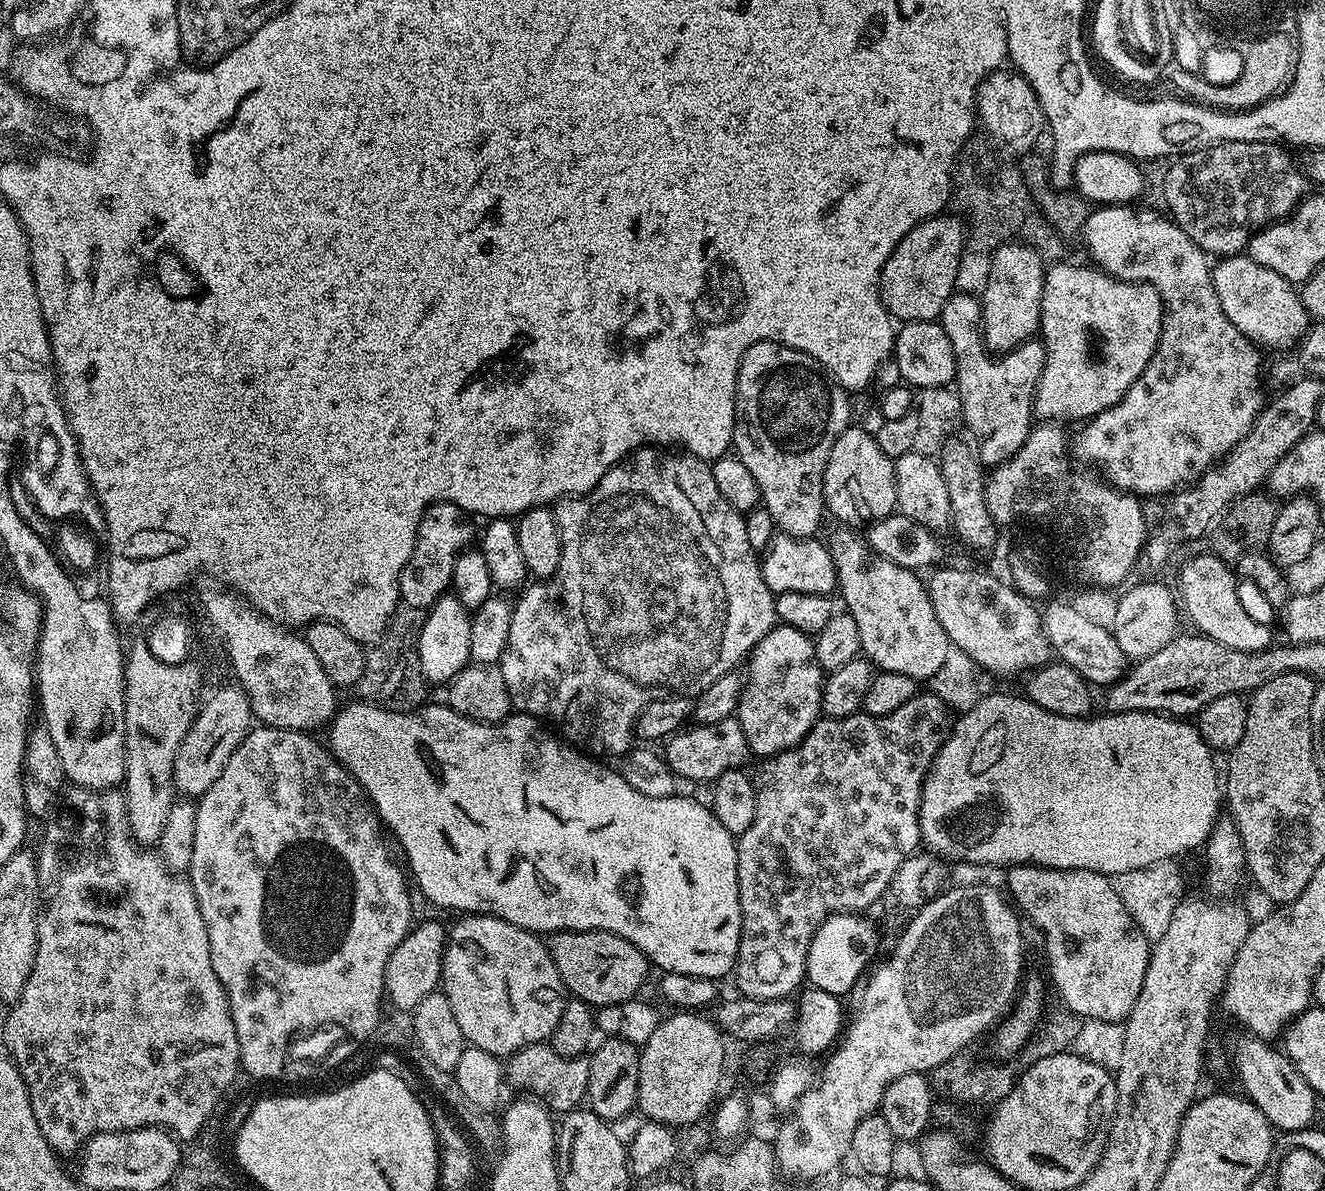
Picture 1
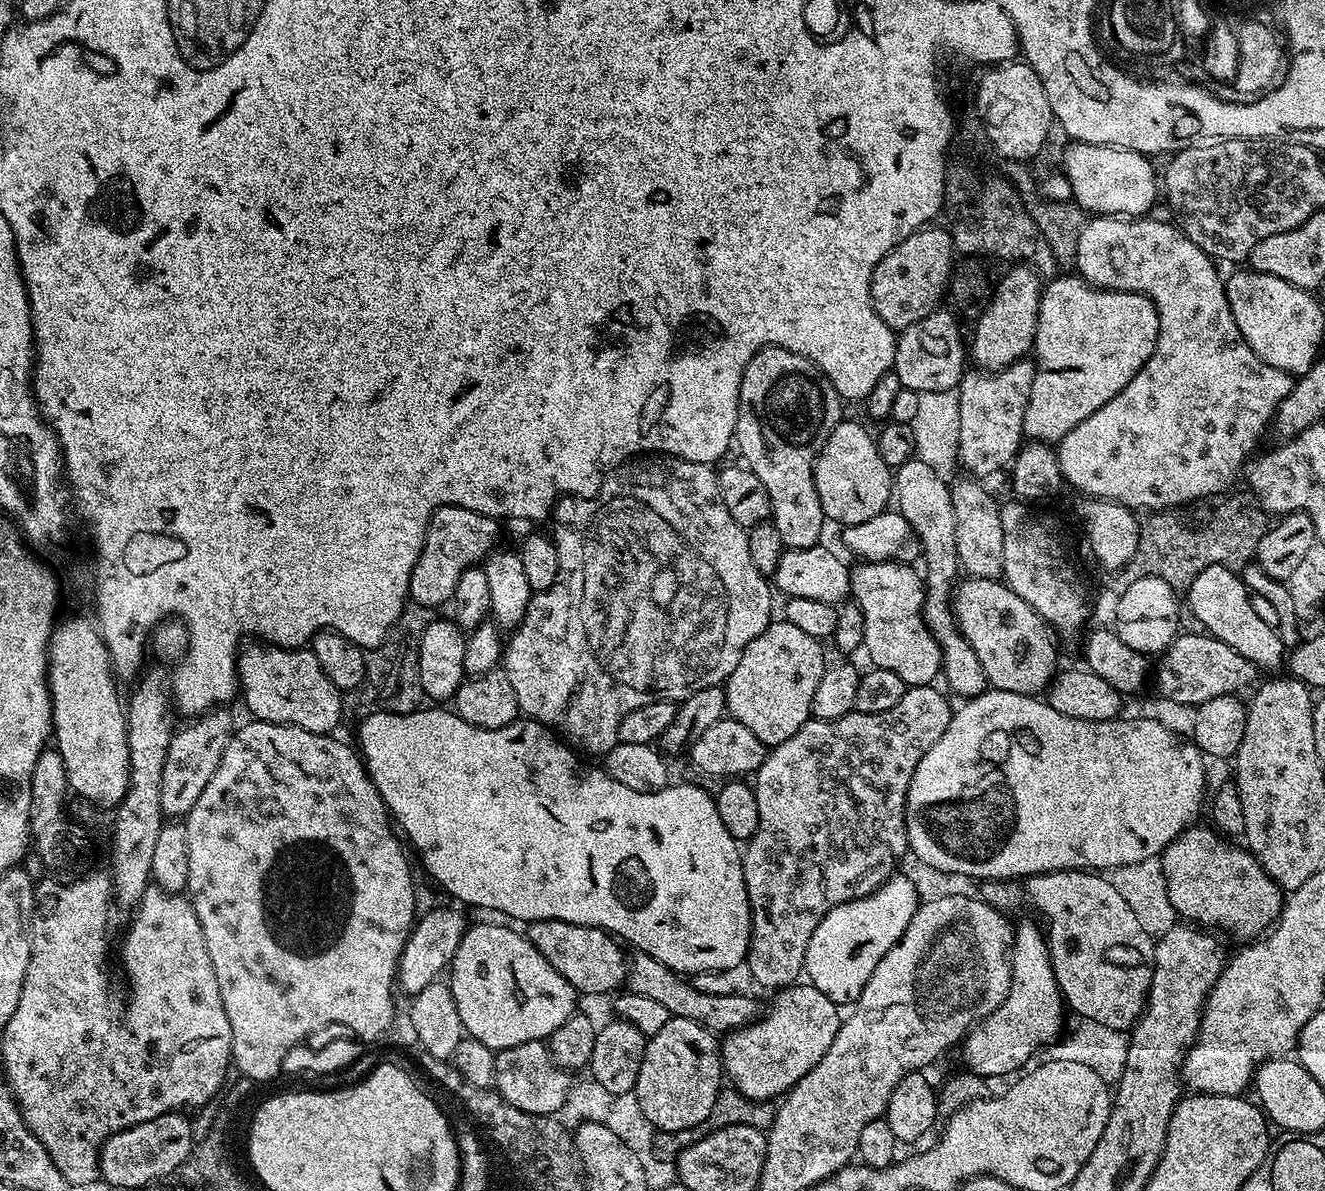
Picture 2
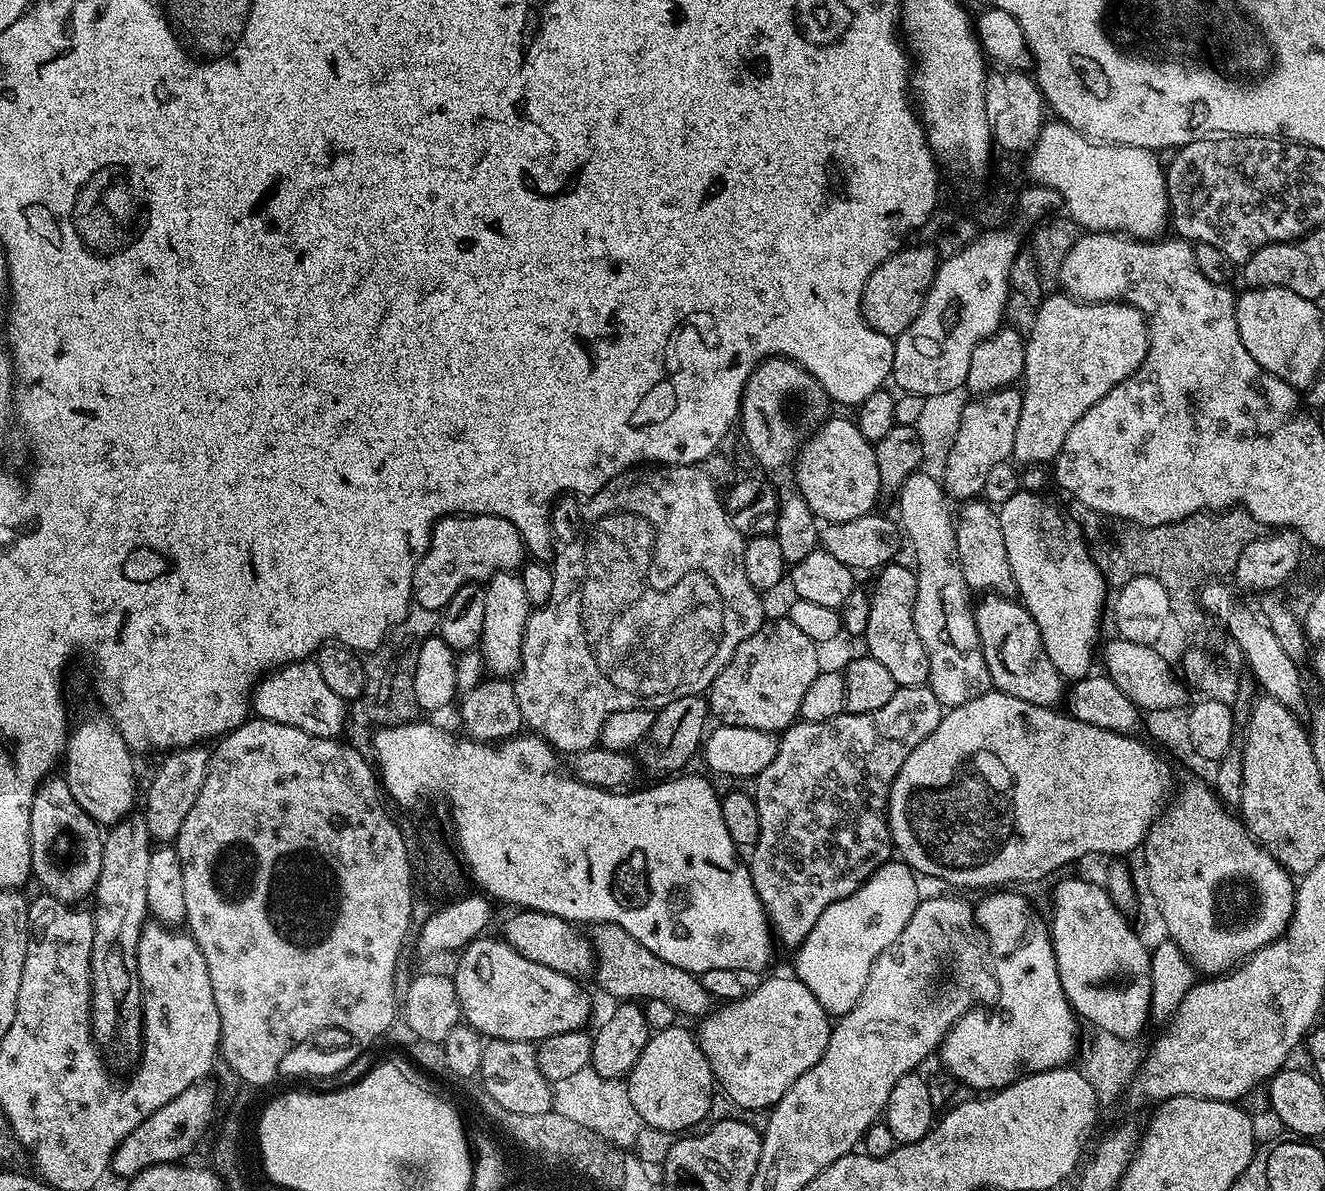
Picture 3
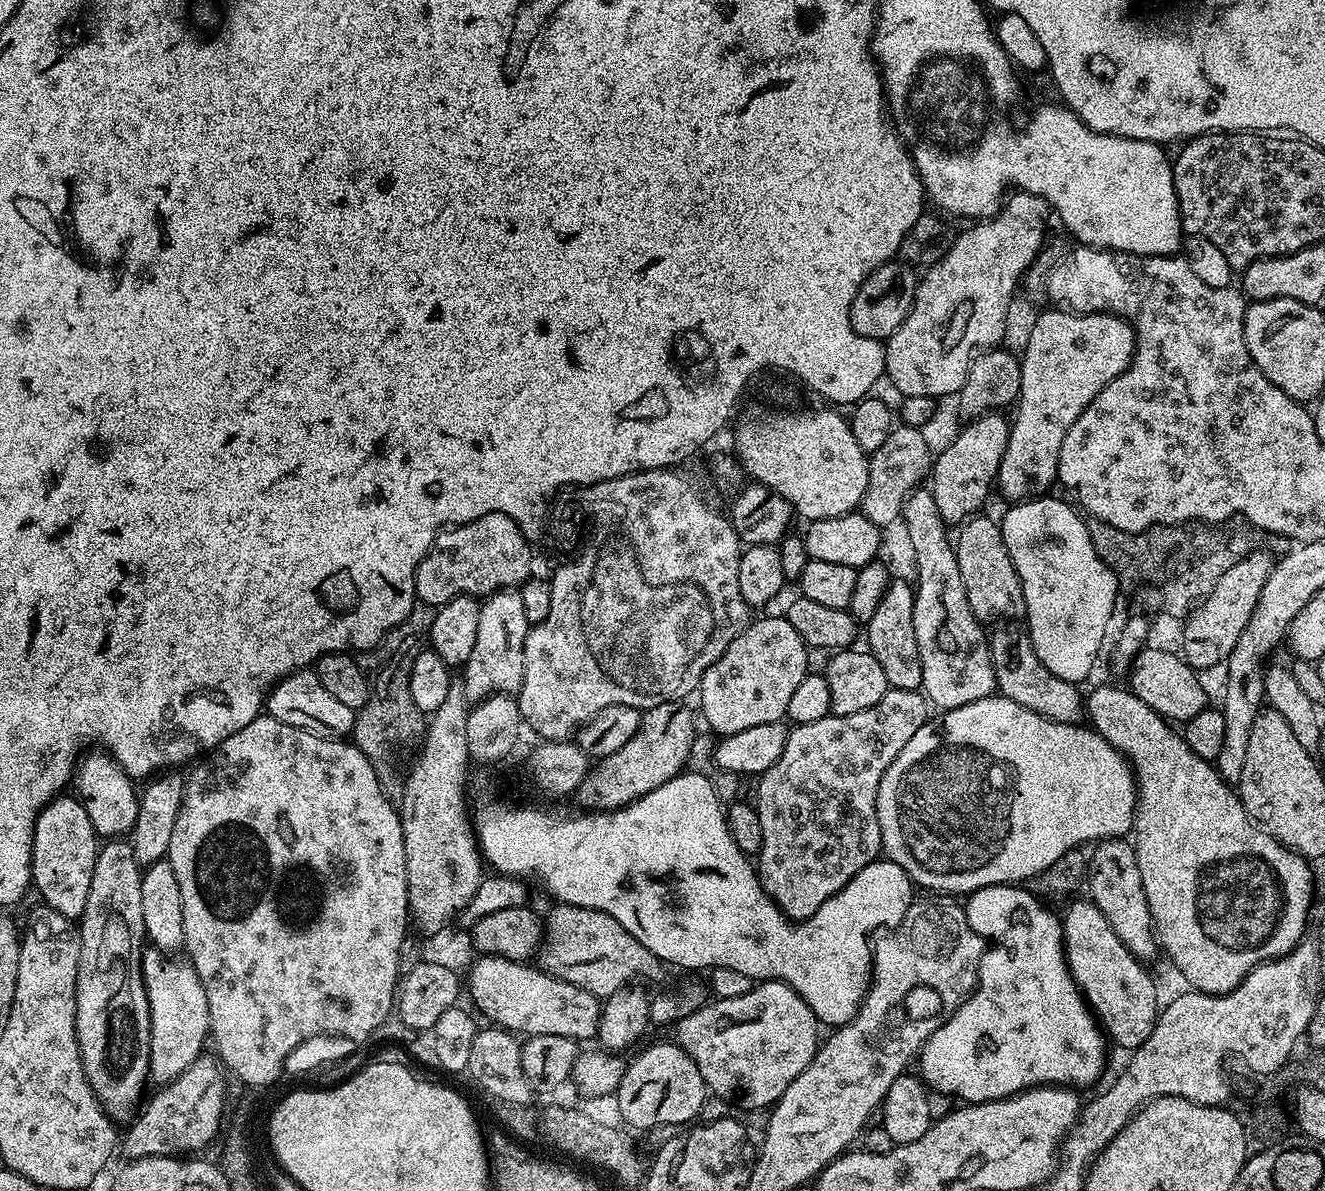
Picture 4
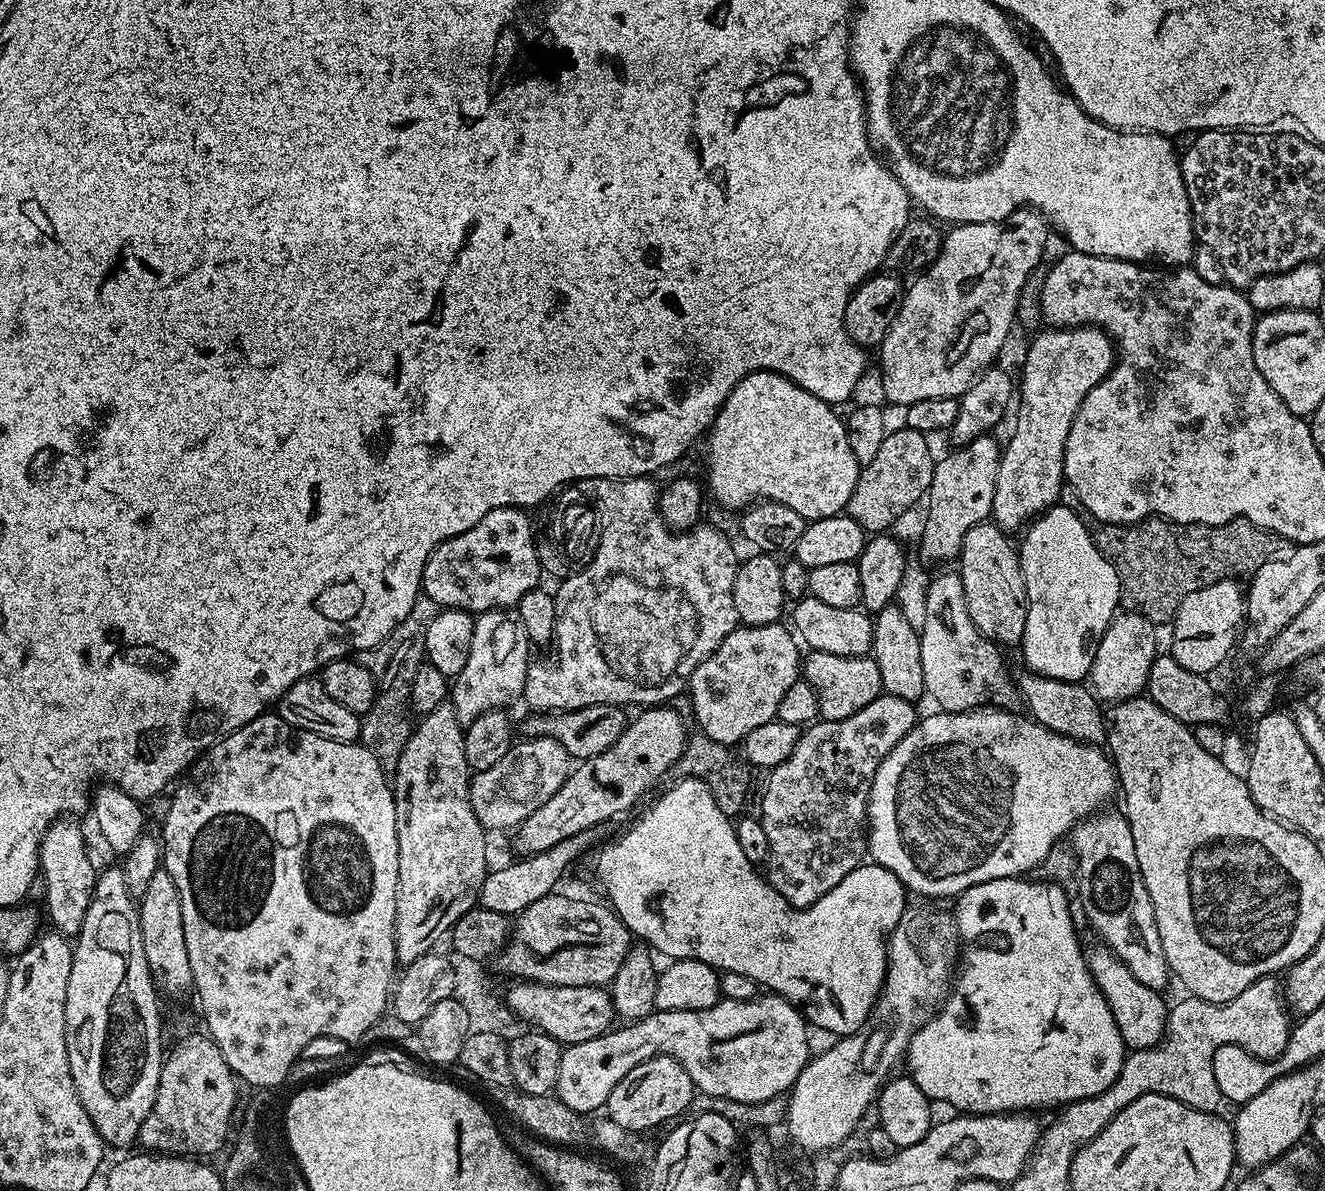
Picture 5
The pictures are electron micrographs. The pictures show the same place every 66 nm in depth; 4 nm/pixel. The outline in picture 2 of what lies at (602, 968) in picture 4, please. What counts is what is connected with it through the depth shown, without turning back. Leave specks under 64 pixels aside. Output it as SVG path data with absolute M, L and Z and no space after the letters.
M639 950L631 953L630 959L626 964L626 988L627 991L633 992L634 994L643 994L646 998L654 998L654 1002L658 1002L662 1006L666 1006L669 1017L677 1016L678 1018L690 1018L694 1022L698 1022L702 1027L709 1028L713 1034L727 1034L736 1031L738 1028L745 1028L747 1024L752 1023L753 1020L757 1019L761 1015L761 1005L756 1005L758 1002L756 996L739 996L738 994L702 994L691 982L691 979L685 978L681 973L675 972L674 969L666 967L662 962L658 962L658 958L654 958L650 954L641 952Z

